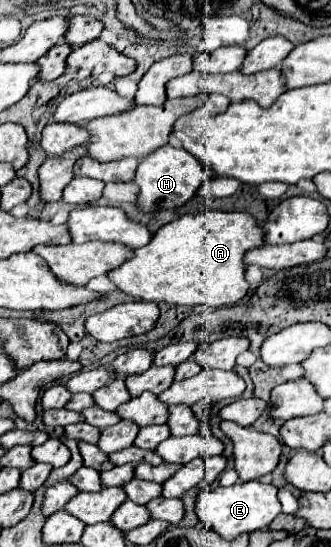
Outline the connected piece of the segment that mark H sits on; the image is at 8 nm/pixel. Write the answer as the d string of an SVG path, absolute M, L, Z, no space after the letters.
M166 144L140 160L140 166L134 178L134 182L140 186L138 206L144 212L178 208L186 204L208 182L208 178L210 178L210 172L208 168L204 168L204 164L200 164L200 160L192 158L190 152L186 152L184 148L174 148Z

